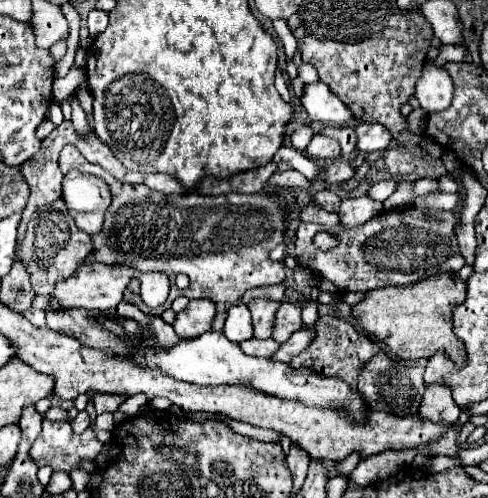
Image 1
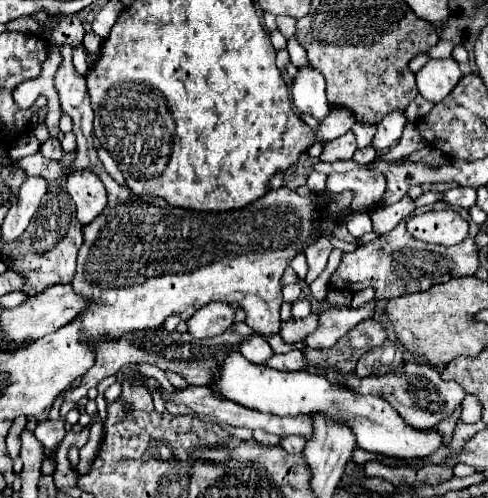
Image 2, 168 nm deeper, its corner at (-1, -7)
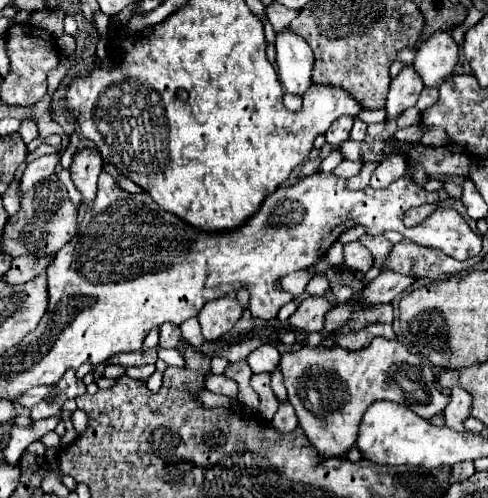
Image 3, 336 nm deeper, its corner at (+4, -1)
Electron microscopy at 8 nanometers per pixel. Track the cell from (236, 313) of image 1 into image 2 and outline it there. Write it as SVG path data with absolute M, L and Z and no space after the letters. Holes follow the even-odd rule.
M251 334L251 336L245 336L241 342L239 342L239 352L249 360L249 362L255 362L255 364L265 364L265 360L273 354L271 346L257 334Z

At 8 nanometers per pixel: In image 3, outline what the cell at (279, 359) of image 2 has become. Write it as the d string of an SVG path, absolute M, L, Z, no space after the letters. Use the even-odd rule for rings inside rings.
M374 338L370 346L354 352L340 346L304 348L282 354L280 366L288 402L294 406L298 422L312 446L316 446L322 462L330 456L346 454L352 448L358 438L360 420L376 400L404 404L422 418L432 418L448 404L448 396L440 394L434 386L432 370L398 340Z

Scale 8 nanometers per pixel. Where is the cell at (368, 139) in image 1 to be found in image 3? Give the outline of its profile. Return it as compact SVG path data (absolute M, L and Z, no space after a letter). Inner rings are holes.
M404 66L400 70L400 74L390 82L390 92L388 92L388 100L386 100L388 118L398 116L400 112L404 112L410 106L416 106L422 88L424 88L424 82L418 76L418 72L414 70L414 66Z

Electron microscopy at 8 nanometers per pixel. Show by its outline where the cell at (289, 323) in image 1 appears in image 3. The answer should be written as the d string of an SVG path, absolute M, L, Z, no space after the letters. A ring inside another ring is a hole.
M308 296L306 300L300 302L296 314L290 316L288 324L296 326L300 330L312 330L312 332L320 332L324 330L324 320L326 314L332 310L334 306L330 304L328 298L324 296Z

